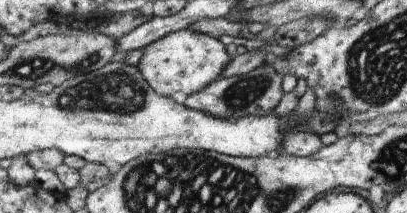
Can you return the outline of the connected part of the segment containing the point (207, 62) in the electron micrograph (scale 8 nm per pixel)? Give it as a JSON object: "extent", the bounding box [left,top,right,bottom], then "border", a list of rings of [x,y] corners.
{"extent":[138,28,232,97],"border":[[[190,28],[171,33],[160,41],[149,45],[145,48],[144,55],[138,65],[149,84],[160,95],[172,97],[179,91],[190,96],[207,90],[223,77],[232,61],[229,47],[225,43],[221,43],[221,39]]]}

